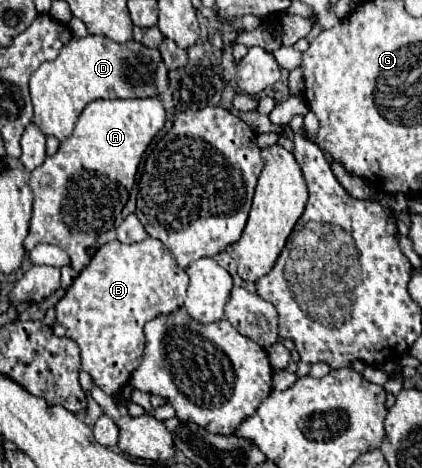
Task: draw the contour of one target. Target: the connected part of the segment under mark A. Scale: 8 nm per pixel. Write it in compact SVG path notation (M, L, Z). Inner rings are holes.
M157 97L147 99L97 99L91 101L79 115L75 129L69 139L65 139L57 153L47 157L41 167L35 167L29 177L29 187L35 195L33 217L29 225L29 235L25 239L25 249L31 251L37 243L57 245L71 257L71 267L79 273L89 263L87 247L97 243L97 237L113 229L115 217L121 213L129 191L135 183L139 161L153 141L153 137L165 125L165 109Z

